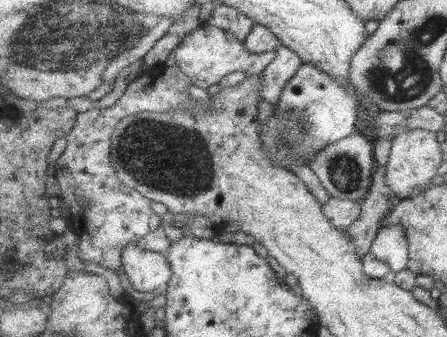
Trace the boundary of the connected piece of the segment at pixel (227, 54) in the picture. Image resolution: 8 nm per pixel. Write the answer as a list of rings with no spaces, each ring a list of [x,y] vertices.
[[[206,23],[187,34],[172,54],[175,65],[189,76],[192,84],[206,90],[208,86],[218,84],[220,80],[223,80],[222,78],[226,78],[228,74],[236,70],[249,75],[264,72],[278,56],[278,50],[252,54],[232,31],[226,32],[223,28]]]

